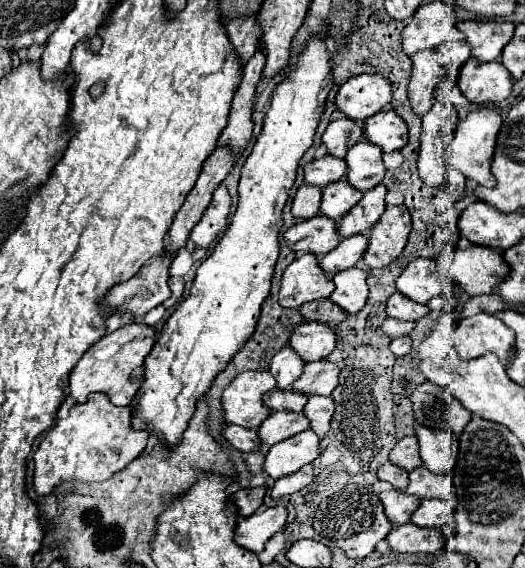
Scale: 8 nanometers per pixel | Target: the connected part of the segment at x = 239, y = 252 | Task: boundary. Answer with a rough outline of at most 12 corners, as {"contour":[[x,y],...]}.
{"contour":[[320,34],[274,88],[232,224],[146,358],[132,424],[176,446],[256,328],[332,90]]}

